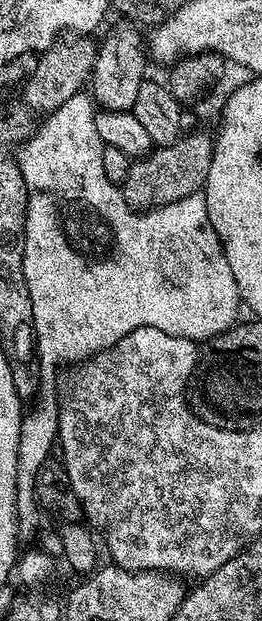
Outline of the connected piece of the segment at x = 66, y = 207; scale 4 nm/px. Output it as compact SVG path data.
M82 92L71 96L67 104L63 104L44 119L45 122L34 129L32 135L25 139L19 150L21 175L29 193L29 211L25 213L25 233L23 241L23 276L27 280L27 292L31 296L31 312L33 313L33 332L35 335L35 358L41 361L45 370L53 370L64 362L81 364L109 349L123 336L127 336L135 328L150 326L159 328L168 334L180 338L208 340L222 334L238 321L237 306L242 305L241 293L237 290L235 276L231 272L231 264L227 260L225 250L221 246L219 236L207 216L204 193L192 194L186 198L175 200L166 206L154 206L144 212L133 209L127 204L124 189L118 183L107 180L107 172L103 172L103 148L105 143L99 140L99 132L95 132L95 103L88 93Z

